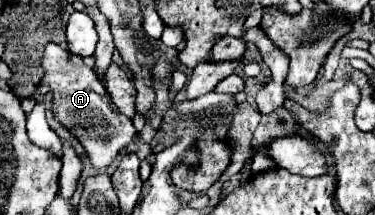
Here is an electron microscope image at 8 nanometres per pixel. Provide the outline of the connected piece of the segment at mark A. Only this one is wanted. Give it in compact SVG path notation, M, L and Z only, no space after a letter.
M49 42L45 46L45 54L41 58L41 68L43 68L43 78L41 86L49 86L49 94L53 96L51 100L51 112L55 120L59 120L85 148L91 164L97 170L107 168L119 152L133 142L137 136L137 130L125 114L119 112L119 108L111 102L111 96L107 94L105 86L97 78L95 70L89 68L83 62L83 56L71 54L57 44Z

